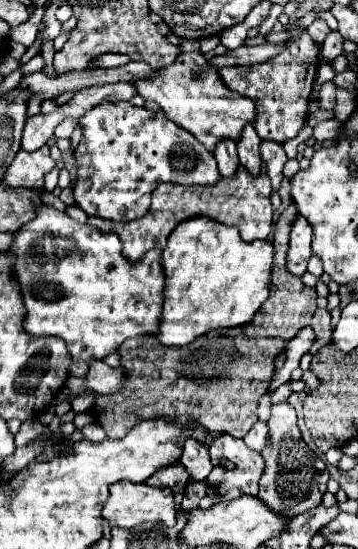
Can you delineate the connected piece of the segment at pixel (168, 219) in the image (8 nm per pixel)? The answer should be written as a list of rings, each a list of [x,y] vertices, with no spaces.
[[[262,165],[262,171],[258,177],[250,175],[246,167],[238,167],[232,179],[220,177],[214,187],[184,187],[174,183],[162,183],[152,193],[152,205],[148,215],[142,219],[134,219],[130,223],[114,223],[113,220],[89,216],[87,223],[103,233],[118,233],[124,243],[124,255],[130,261],[138,261],[144,257],[146,251],[154,247],[154,243],[166,247],[166,239],[172,233],[172,229],[188,217],[194,215],[206,215],[210,219],[216,219],[224,225],[234,225],[240,229],[240,235],[246,243],[256,239],[266,239],[272,231],[272,205],[270,205],[270,179],[266,175],[266,165]]]

